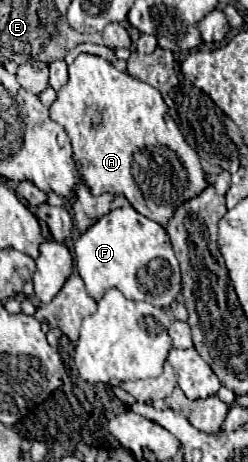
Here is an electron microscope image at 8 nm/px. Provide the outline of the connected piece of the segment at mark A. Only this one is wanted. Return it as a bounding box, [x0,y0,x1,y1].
[50,55,208,225]

